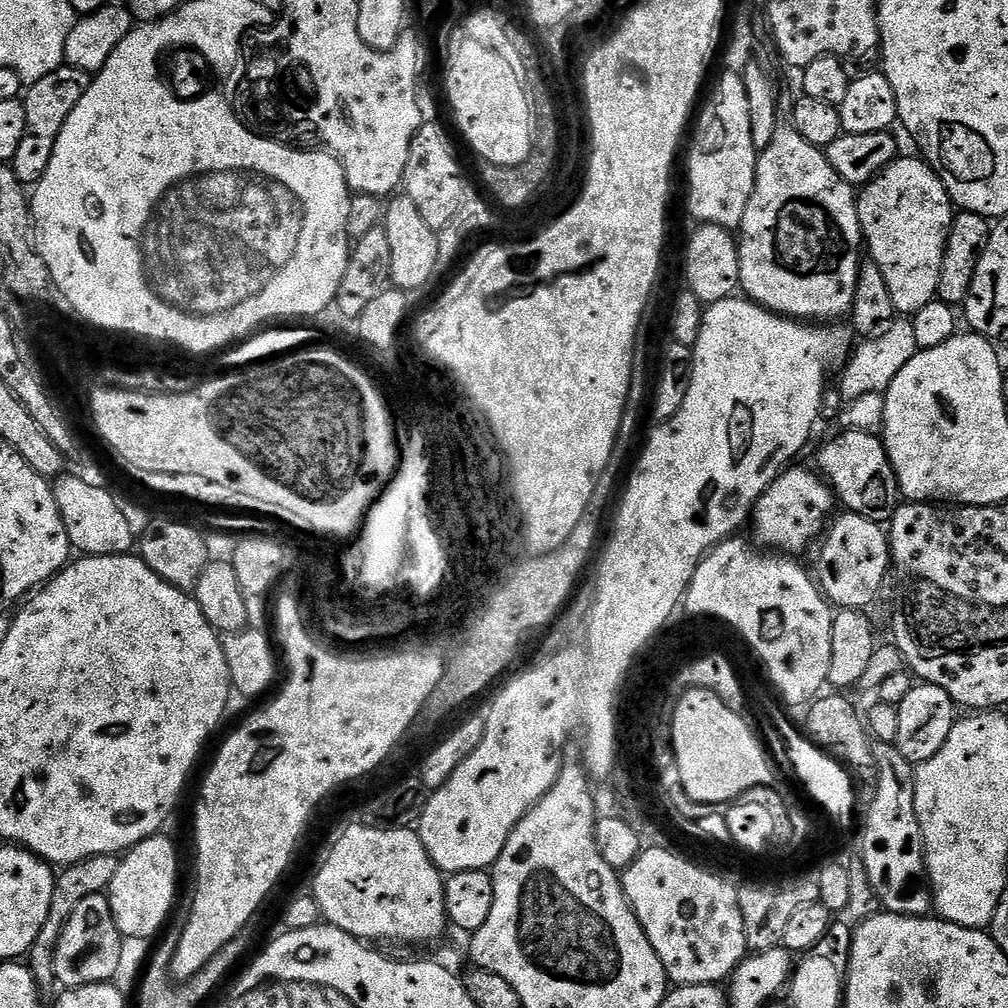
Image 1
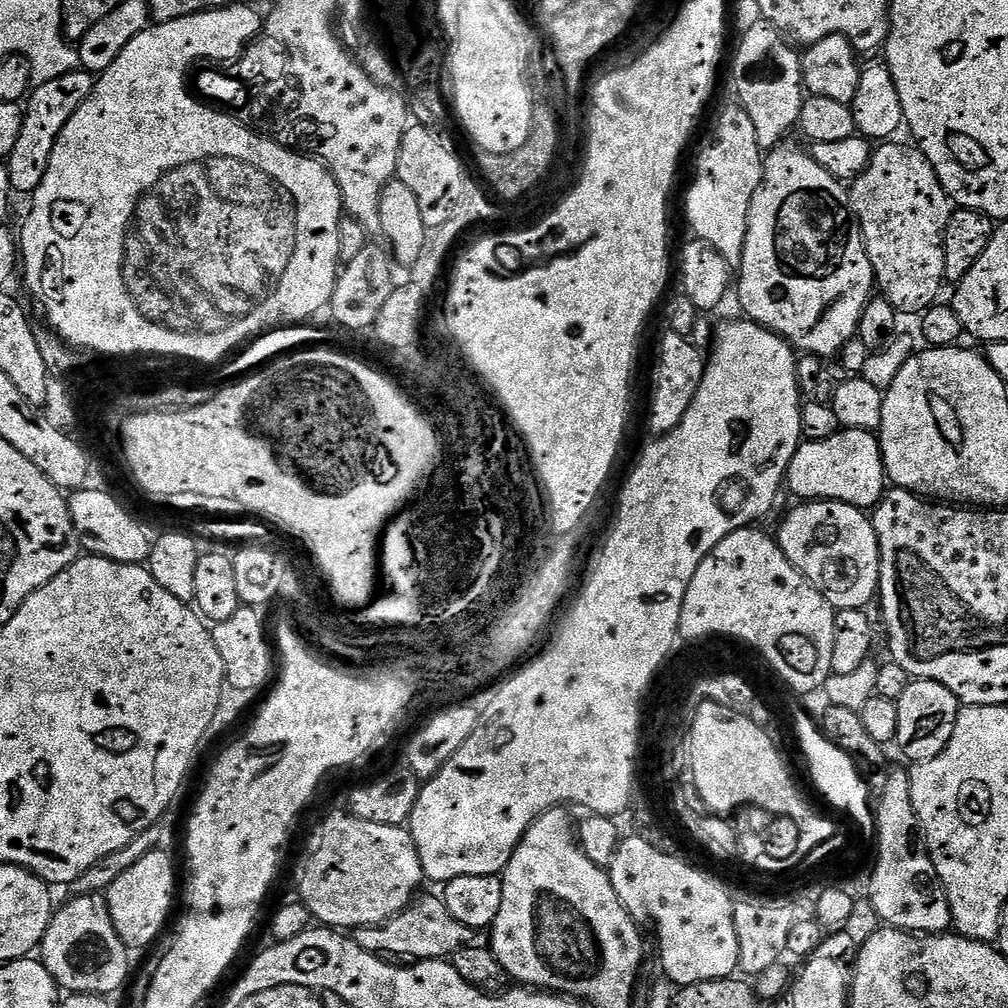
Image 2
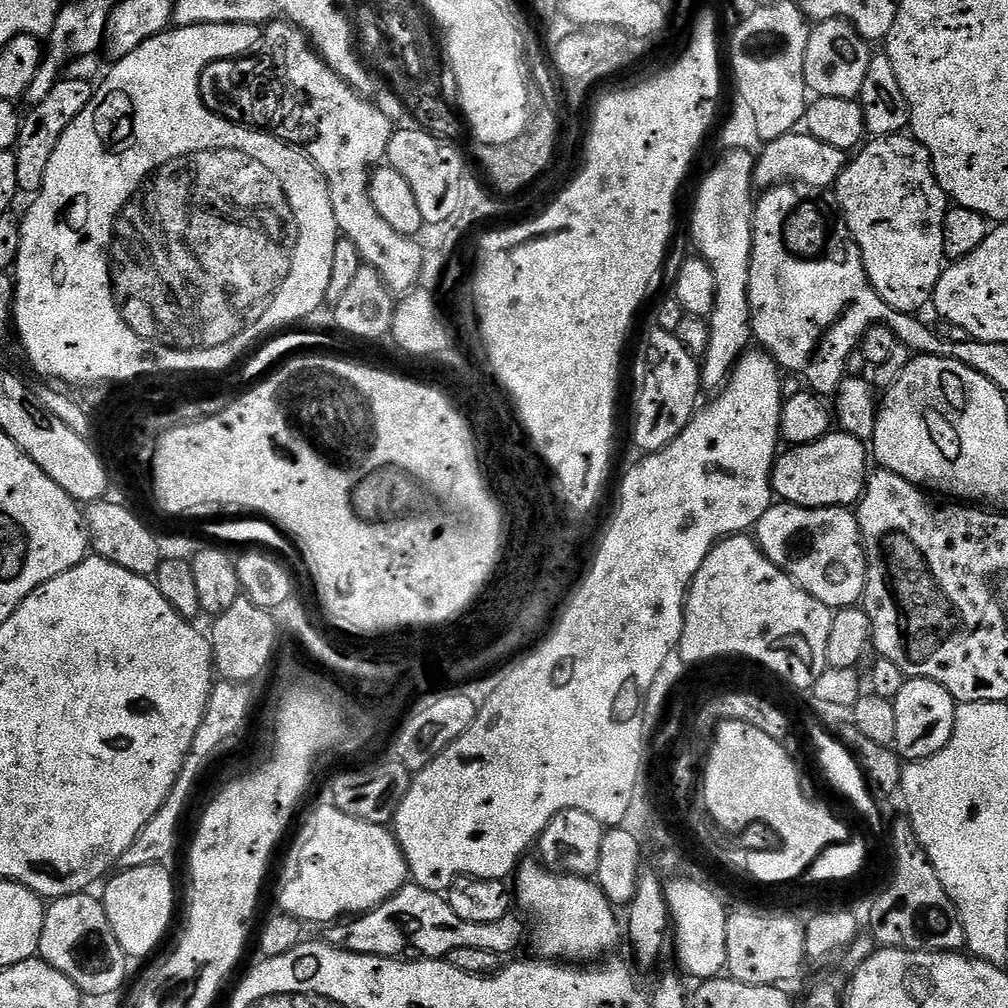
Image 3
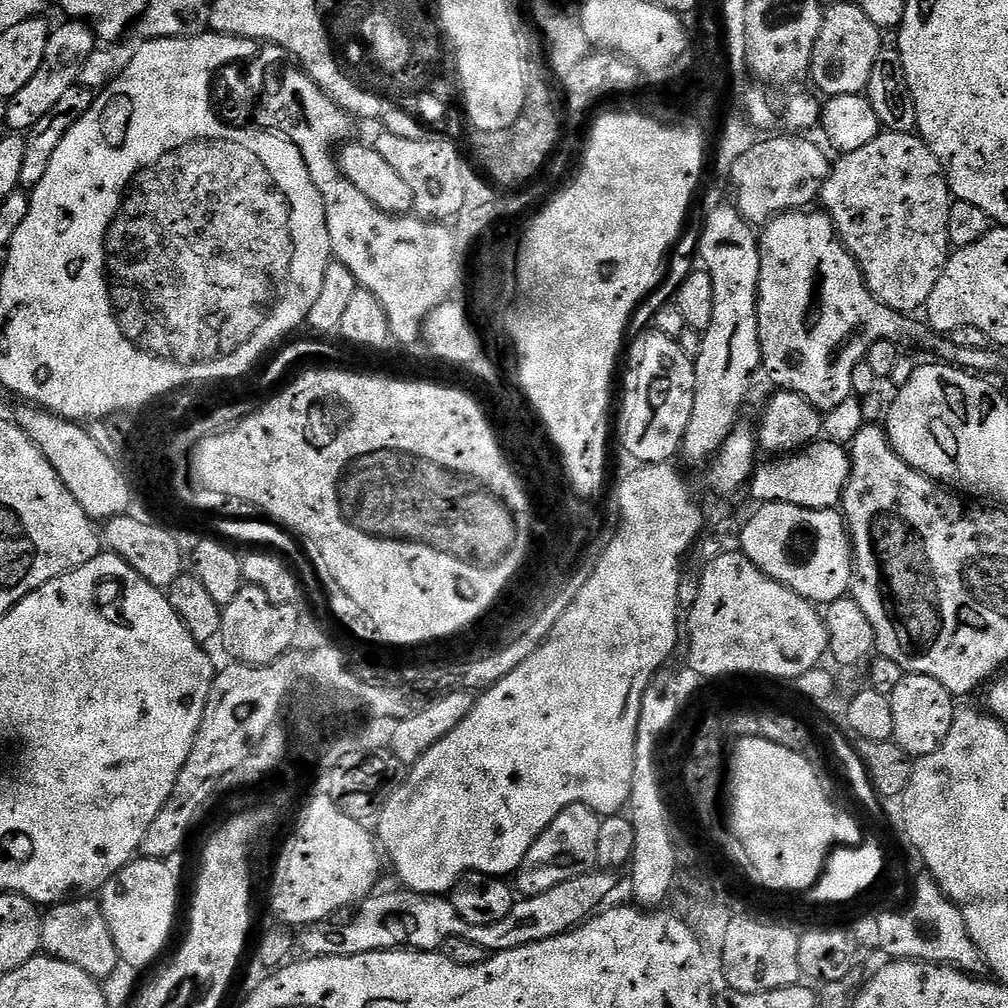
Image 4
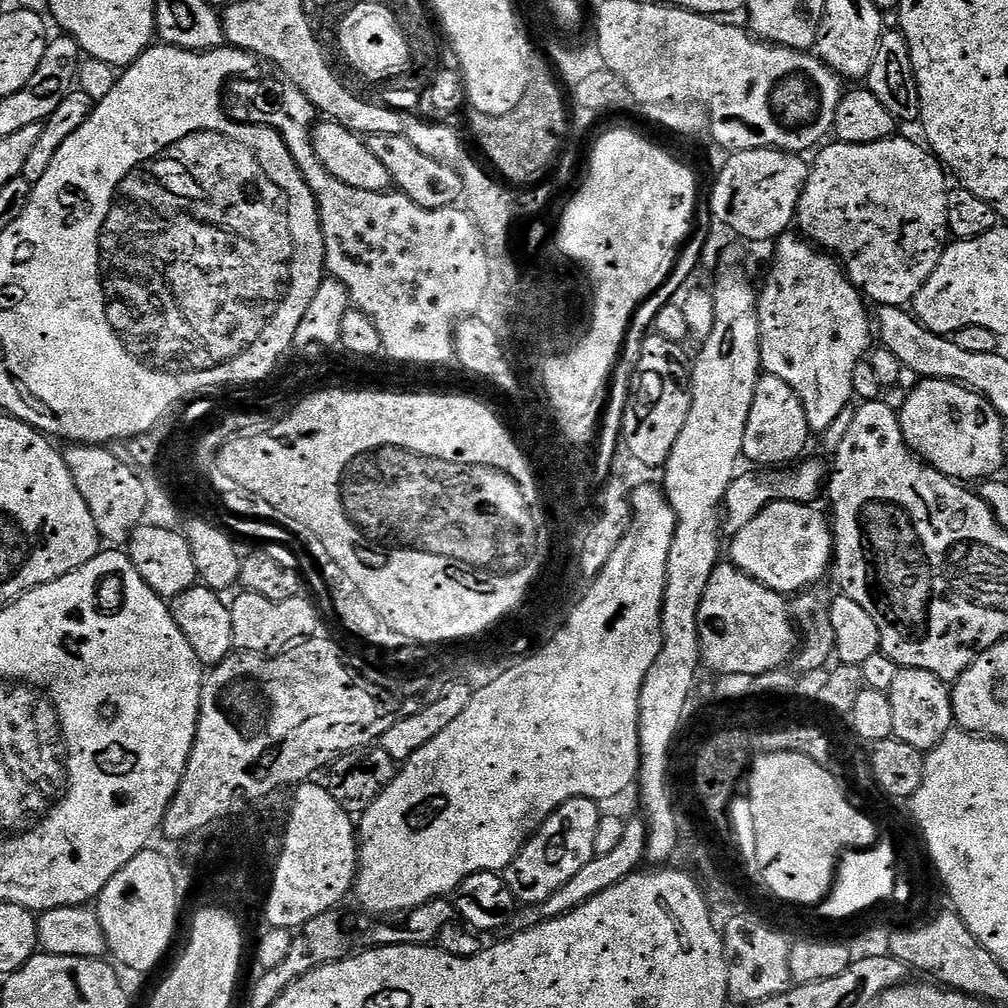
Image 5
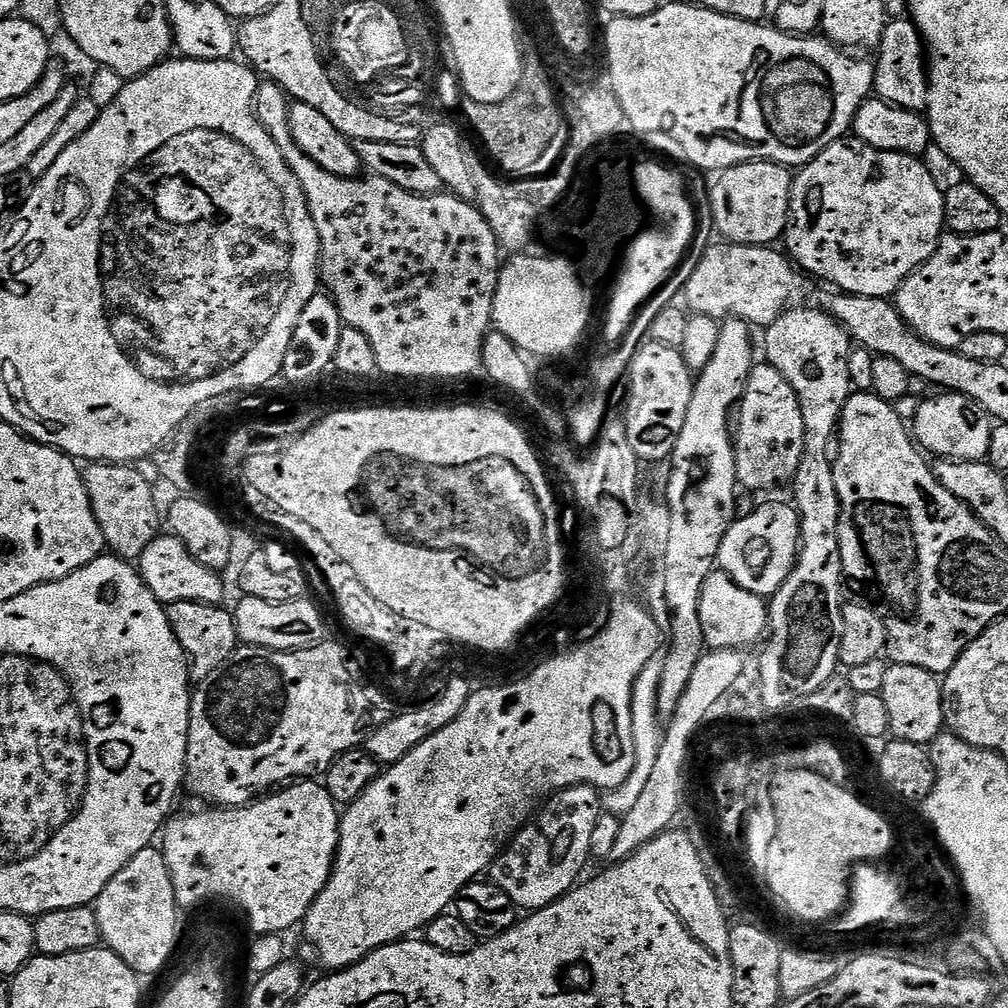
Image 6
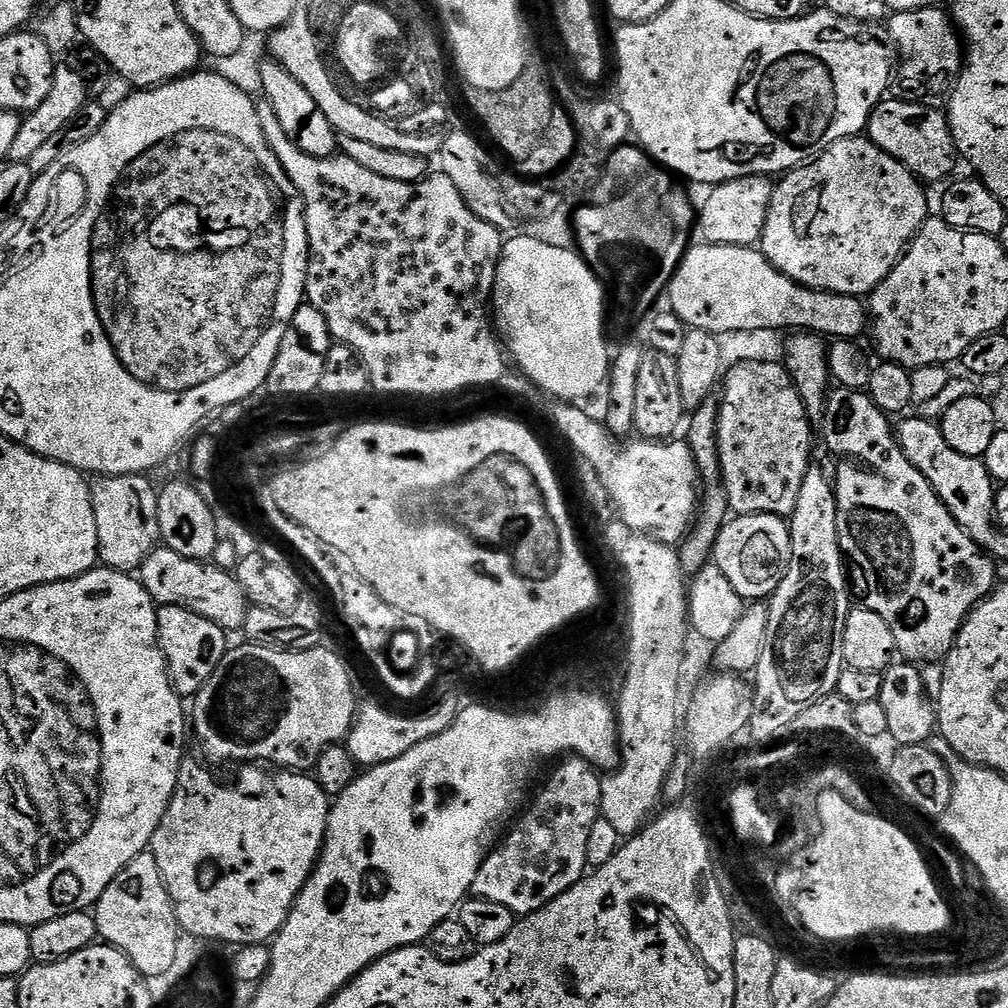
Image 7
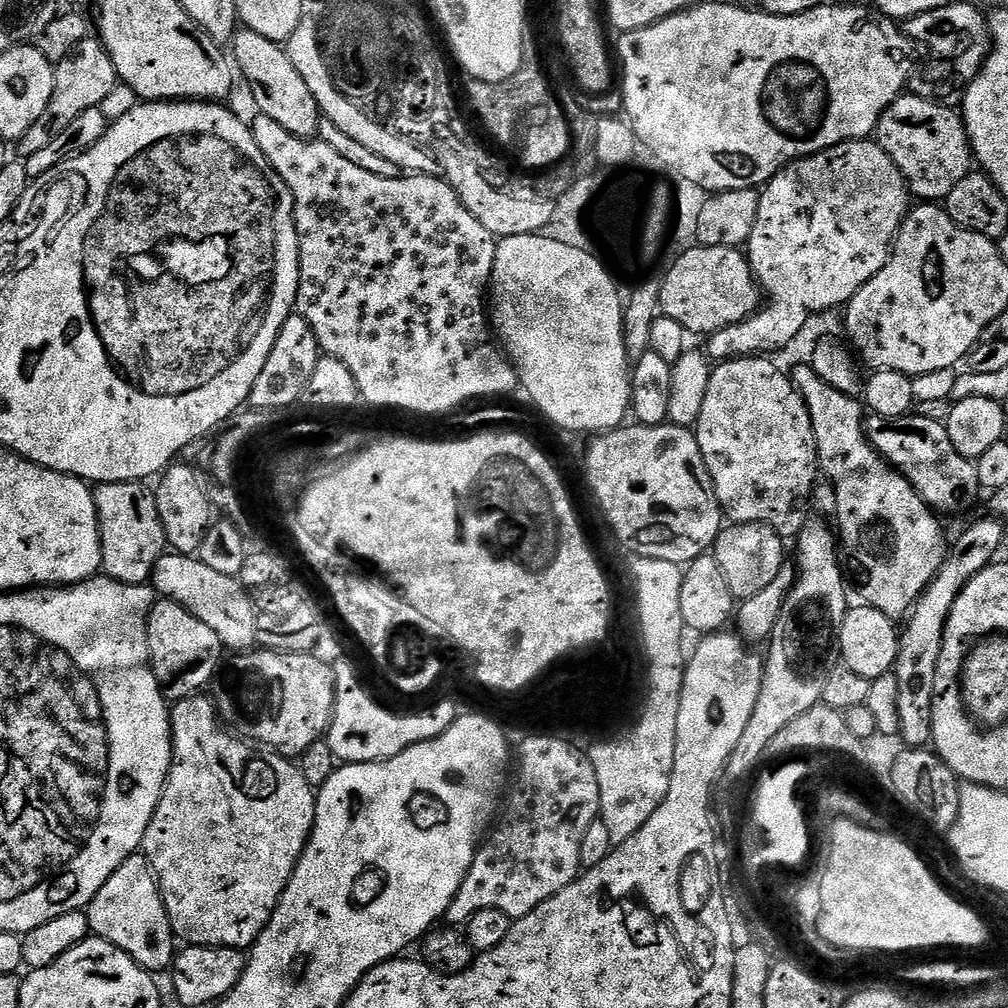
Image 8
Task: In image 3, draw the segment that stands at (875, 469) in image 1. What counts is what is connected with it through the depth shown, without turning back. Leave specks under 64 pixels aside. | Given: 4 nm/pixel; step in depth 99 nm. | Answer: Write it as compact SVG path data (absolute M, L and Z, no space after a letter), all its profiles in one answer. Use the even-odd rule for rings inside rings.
M836 430L816 443L797 445L794 449L788 450L788 453L786 452L777 457L776 465L772 470L773 493L781 501L800 505L803 508L850 508L859 503L870 472L868 448L862 440L854 438L843 430Z

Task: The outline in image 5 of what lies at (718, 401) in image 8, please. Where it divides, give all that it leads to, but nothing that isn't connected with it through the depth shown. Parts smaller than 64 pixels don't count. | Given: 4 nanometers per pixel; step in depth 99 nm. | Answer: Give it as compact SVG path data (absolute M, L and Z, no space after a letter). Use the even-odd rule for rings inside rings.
M761 375L754 390L754 406L750 406L750 418L746 422L743 459L749 460L752 466L788 466L805 455L808 439L806 410L798 394L794 394L782 378Z

